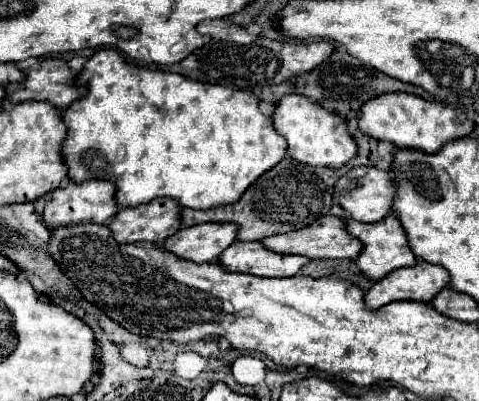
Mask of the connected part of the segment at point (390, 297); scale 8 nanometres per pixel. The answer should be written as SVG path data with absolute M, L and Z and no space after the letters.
M417 261L417 265L395 269L379 279L365 293L365 305L369 309L379 309L399 299L429 303L433 295L437 295L447 285L449 275L443 267L431 265L427 261Z

